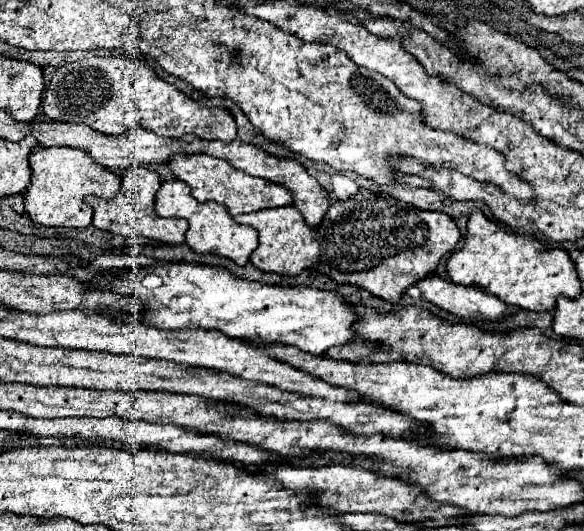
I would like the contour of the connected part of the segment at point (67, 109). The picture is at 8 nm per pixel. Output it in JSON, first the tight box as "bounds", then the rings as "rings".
{"bounds":[42,56,236,142],"rings":[[[90,56],[60,66],[46,82],[42,110],[56,122],[88,124],[94,130],[112,136],[142,126],[164,138],[180,138],[184,134],[222,142],[232,142],[236,138],[236,122],[226,108],[200,106],[176,86],[160,80],[144,62],[124,56]]]}

